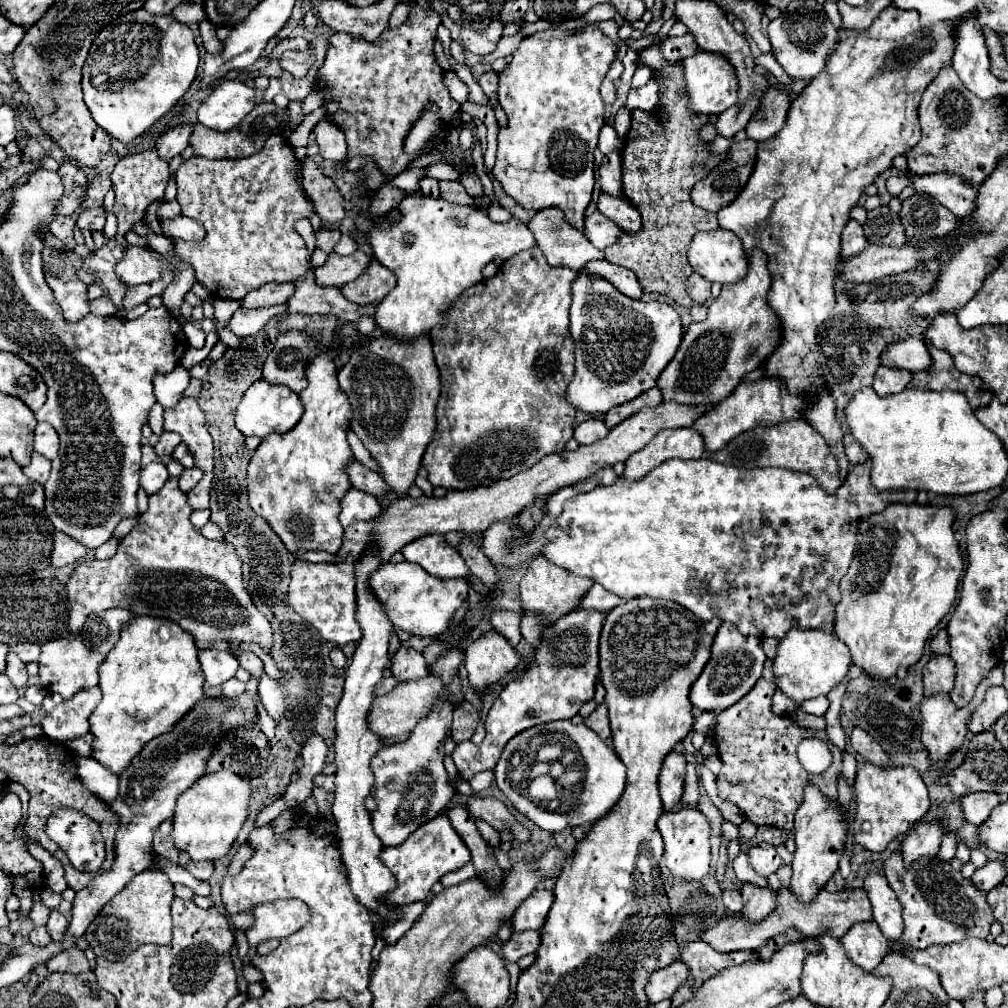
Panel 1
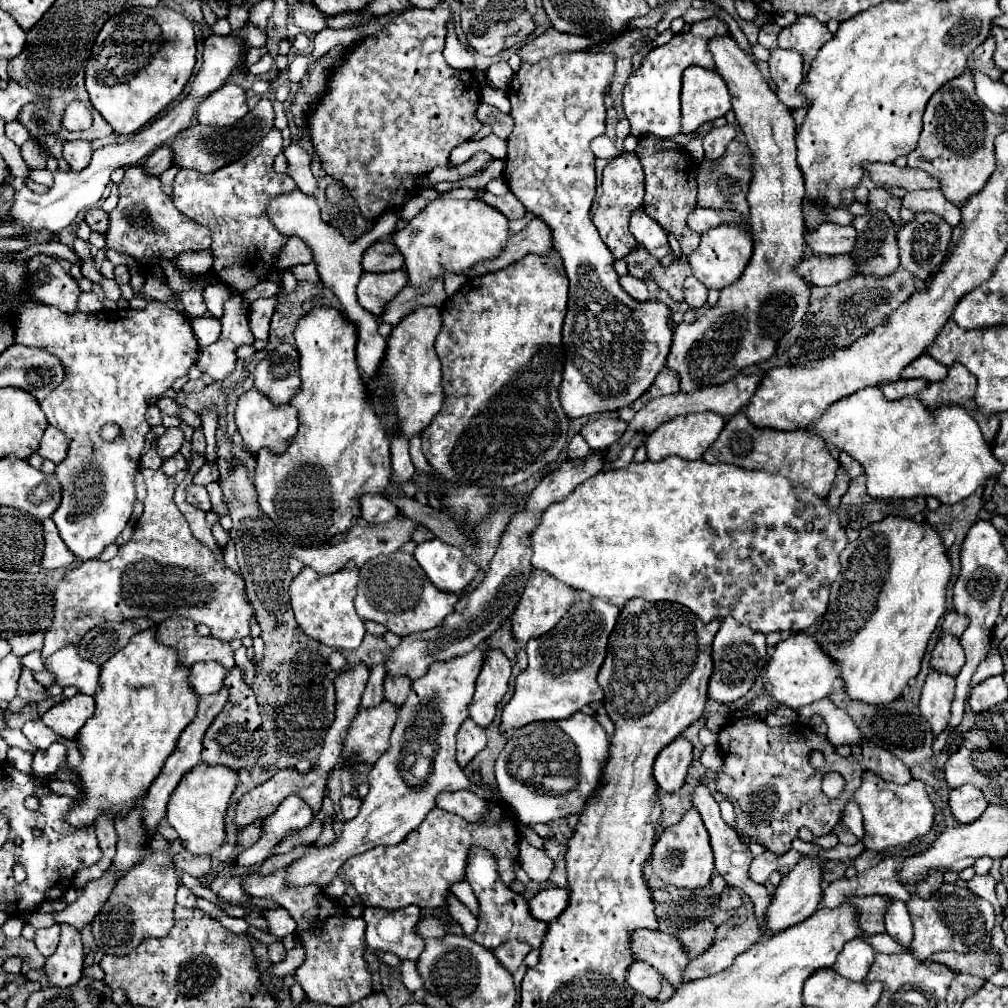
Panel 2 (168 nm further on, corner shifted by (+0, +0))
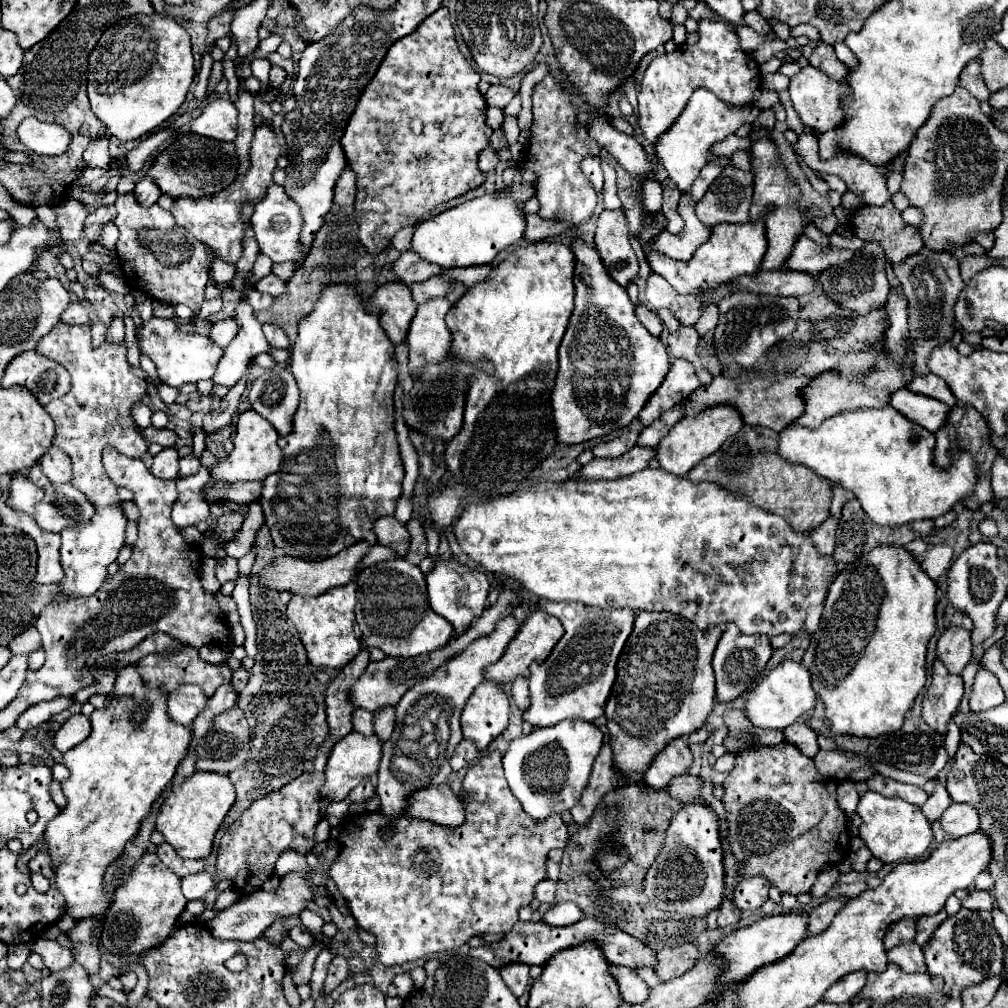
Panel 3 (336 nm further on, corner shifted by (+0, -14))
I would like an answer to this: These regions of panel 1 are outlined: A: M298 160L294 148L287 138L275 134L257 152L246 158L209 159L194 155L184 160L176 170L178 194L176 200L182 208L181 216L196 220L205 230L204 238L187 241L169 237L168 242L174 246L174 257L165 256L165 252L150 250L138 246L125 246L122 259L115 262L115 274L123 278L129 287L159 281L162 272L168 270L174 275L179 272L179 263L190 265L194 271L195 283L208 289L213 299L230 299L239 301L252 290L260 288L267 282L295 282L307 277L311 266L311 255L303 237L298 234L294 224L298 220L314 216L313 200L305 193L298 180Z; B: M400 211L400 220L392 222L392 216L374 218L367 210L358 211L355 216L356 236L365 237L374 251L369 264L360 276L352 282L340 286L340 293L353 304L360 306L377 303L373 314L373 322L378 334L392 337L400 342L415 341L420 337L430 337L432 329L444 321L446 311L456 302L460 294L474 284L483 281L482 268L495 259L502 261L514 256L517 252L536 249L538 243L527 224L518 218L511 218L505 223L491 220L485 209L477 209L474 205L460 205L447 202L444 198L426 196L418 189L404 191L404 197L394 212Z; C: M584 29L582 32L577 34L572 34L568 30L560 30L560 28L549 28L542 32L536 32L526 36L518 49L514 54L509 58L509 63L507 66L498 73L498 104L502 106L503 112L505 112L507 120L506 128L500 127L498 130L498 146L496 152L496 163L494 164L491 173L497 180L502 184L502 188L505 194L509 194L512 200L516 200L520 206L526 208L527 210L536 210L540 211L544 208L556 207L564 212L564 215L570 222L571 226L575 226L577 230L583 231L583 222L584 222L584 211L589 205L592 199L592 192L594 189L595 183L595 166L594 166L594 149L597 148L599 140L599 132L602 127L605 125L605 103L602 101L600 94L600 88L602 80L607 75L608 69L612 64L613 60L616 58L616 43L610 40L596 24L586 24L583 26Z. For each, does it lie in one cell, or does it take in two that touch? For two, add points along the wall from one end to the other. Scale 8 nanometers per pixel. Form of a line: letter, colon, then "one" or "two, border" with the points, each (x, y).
A: one
B: two, border (373, 257), (381, 265), (387, 267), (395, 277), (395, 284), (379, 303)
C: one

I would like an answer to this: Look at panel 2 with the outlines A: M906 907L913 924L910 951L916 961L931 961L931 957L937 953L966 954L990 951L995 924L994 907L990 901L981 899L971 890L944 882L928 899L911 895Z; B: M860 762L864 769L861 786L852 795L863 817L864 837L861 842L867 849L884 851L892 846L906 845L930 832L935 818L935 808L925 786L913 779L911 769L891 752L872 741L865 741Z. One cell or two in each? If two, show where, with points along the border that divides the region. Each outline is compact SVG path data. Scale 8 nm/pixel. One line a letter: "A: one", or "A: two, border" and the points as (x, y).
A: one
B: two, border (864, 770), (873, 772), (886, 781), (892, 781), (897, 784), (906, 784), (913, 780)

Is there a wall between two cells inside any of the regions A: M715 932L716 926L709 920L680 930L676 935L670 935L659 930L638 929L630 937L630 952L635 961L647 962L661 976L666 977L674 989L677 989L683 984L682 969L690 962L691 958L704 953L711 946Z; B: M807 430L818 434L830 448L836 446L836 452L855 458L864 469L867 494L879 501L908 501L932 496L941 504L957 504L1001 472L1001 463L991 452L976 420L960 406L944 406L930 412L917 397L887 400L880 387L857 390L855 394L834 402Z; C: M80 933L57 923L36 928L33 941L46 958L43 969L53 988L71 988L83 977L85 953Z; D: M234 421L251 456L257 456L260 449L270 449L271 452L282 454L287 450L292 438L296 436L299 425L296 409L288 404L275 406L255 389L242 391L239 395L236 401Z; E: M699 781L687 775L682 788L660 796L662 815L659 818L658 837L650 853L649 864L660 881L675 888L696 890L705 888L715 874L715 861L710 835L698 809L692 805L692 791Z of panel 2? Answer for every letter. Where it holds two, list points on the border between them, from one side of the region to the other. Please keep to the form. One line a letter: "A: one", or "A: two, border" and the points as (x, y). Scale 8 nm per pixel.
A: two, border (675, 935), (674, 937), (679, 942), (683, 952), (690, 959)
B: one
C: two, border (61, 925), (59, 942), (55, 950), (46, 958)
D: one
E: two, border (692, 806), (683, 813), (677, 822), (660, 829)

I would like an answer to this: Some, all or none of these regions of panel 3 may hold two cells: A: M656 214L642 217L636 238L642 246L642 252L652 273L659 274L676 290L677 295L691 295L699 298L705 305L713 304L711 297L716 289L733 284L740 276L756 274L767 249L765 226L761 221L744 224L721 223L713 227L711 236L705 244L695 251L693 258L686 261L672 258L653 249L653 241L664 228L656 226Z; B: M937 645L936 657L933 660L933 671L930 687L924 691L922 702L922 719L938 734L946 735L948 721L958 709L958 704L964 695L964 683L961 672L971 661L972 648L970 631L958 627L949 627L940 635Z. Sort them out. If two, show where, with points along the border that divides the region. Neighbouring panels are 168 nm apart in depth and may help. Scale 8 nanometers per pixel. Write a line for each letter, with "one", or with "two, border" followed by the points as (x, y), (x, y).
A: one
B: two, border (935, 659), (937, 658), (952, 673), (960, 675)

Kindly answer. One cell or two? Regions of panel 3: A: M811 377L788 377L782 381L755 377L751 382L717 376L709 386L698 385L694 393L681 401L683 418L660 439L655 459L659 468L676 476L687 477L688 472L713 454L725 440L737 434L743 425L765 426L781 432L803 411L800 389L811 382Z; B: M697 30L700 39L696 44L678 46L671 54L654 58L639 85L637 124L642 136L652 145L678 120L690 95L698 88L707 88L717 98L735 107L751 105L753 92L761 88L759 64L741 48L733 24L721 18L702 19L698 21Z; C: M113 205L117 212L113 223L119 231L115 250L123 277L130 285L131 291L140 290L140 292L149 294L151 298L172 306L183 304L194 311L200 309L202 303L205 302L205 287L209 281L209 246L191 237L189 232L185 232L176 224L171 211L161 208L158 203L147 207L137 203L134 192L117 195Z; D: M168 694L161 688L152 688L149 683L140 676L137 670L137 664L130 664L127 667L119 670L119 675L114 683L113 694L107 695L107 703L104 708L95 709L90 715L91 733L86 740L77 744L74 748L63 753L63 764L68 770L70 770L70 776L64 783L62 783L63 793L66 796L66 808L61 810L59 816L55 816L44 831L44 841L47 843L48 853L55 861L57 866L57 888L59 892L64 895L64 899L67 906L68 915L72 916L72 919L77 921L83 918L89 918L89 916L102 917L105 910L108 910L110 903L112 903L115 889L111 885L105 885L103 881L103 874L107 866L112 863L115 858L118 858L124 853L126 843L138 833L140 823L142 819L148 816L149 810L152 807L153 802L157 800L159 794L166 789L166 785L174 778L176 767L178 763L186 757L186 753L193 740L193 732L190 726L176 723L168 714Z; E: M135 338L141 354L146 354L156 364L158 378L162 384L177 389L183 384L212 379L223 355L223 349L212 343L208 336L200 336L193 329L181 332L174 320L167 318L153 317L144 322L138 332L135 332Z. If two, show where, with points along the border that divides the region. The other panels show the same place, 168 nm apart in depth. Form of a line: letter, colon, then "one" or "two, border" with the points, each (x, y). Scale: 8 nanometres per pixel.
A: two, border (683, 417), (708, 407), (730, 405), (737, 411), (743, 424)
B: one
C: one
D: one
E: one

